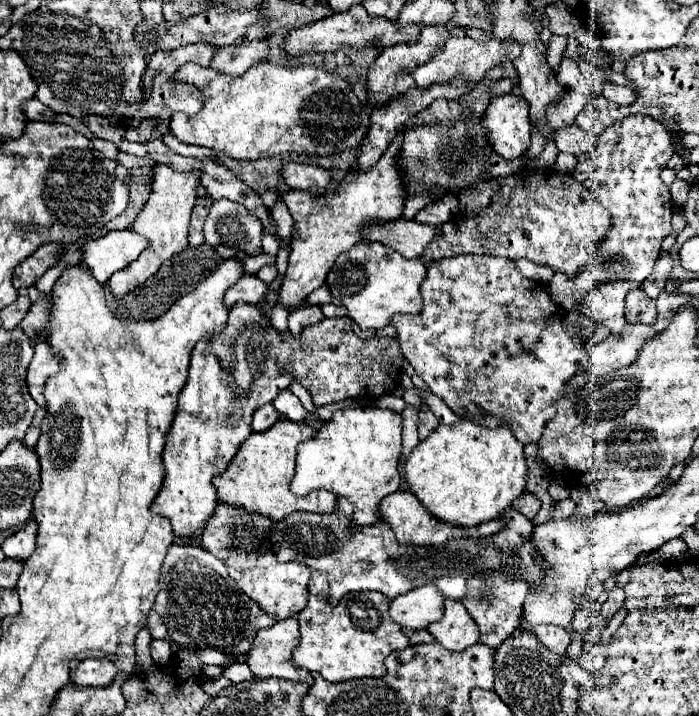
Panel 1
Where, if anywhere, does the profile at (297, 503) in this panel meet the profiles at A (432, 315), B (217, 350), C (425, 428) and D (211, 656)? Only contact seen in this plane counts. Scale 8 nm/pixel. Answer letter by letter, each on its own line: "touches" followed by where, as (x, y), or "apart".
A: apart
B: touches (226, 467)
C: apart
D: apart

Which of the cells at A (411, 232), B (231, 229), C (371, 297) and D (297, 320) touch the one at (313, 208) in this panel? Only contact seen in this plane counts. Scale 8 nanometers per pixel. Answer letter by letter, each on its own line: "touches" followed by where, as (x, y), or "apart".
A: touches (382, 222)
B: apart
C: touches (338, 256)
D: touches (298, 306)

